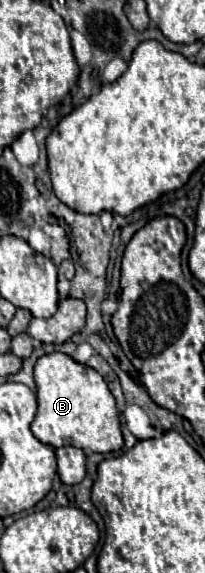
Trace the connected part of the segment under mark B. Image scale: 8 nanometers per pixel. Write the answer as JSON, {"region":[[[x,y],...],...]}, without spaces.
{"region":[[[50,353],[38,359],[34,379],[38,385],[38,413],[32,421],[36,439],[54,449],[70,445],[94,453],[116,453],[124,447],[118,407],[100,373],[66,353]]]}

